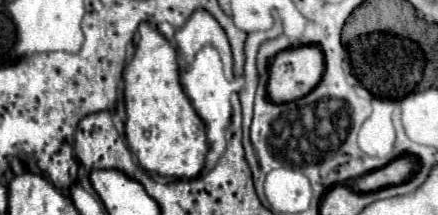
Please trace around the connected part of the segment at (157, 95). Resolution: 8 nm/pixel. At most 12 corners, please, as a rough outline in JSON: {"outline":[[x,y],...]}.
{"outline":[[142,23],[124,67],[126,141],[160,177],[202,173],[204,123],[176,49]]}

